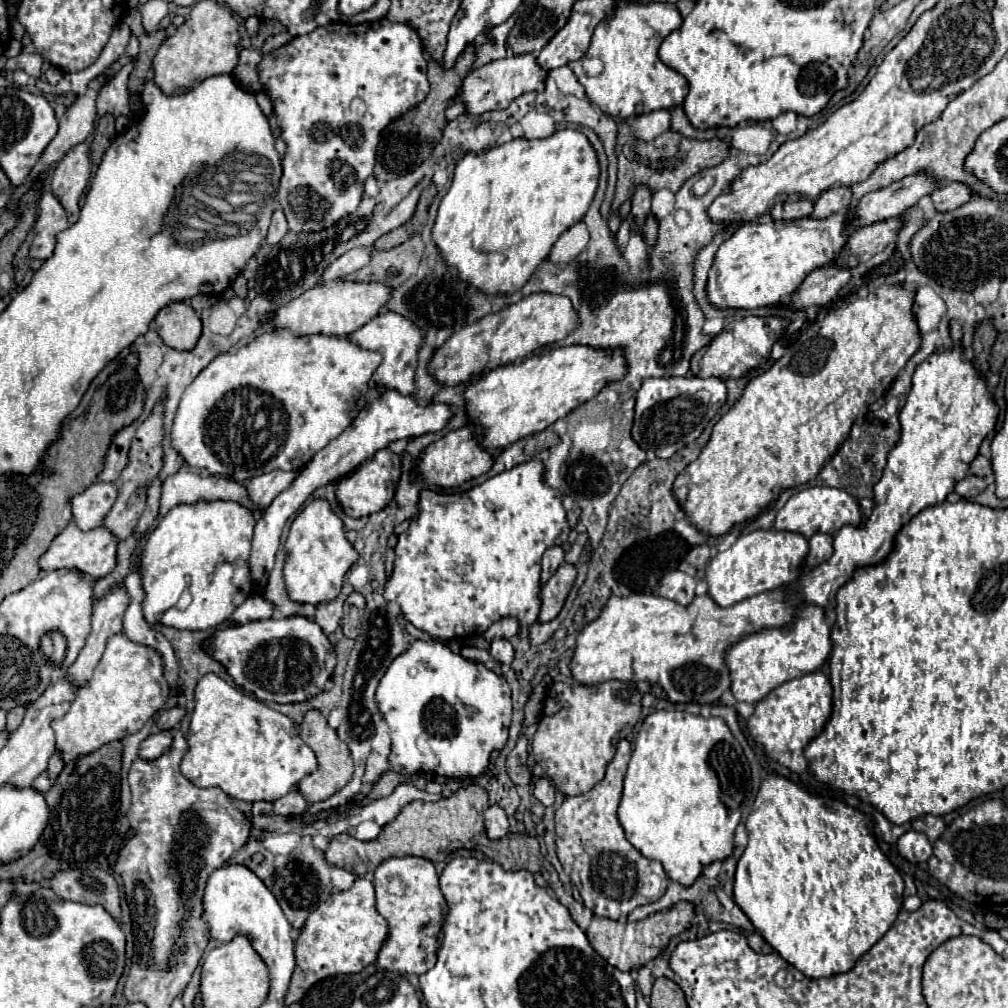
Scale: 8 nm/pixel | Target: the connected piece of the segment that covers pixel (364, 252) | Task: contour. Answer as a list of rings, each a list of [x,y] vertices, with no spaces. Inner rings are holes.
[[[355,247],[351,251],[347,251],[333,265],[329,265],[329,269],[323,273],[323,281],[343,279],[347,275],[353,275],[355,271],[359,271],[361,267],[365,267],[369,263],[371,253],[373,253],[373,247]]]

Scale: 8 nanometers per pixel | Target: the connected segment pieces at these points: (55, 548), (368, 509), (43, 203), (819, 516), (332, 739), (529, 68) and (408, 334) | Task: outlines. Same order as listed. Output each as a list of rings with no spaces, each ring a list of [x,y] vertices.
[[[73,521],[65,527],[63,533],[59,533],[51,547],[47,549],[47,553],[41,557],[39,567],[45,571],[53,571],[53,569],[77,569],[81,573],[91,575],[93,579],[101,579],[105,575],[109,575],[115,565],[117,565],[117,541],[115,535],[111,531],[107,531],[107,527],[95,527],[91,531],[81,531]]]
[[[385,447],[377,451],[377,455],[373,455],[371,459],[363,461],[353,473],[341,477],[337,485],[337,499],[349,517],[369,517],[371,513],[377,513],[389,505],[389,501],[395,495],[399,477],[401,477],[401,457]]]
[[[45,191],[39,201],[39,217],[35,221],[35,237],[29,247],[29,257],[33,259],[49,259],[55,249],[55,237],[59,231],[67,229],[67,215],[61,203],[53,197],[51,191]]]
[[[809,487],[795,493],[777,513],[773,527],[779,531],[793,531],[801,533],[803,537],[811,537],[813,533],[835,533],[843,525],[861,525],[861,509],[859,503],[845,493],[843,489],[833,487]]]
[[[307,711],[305,713],[305,719],[299,725],[299,733],[301,733],[301,739],[315,753],[319,767],[311,775],[307,775],[307,777],[301,779],[299,785],[297,785],[297,789],[305,797],[307,803],[325,801],[331,795],[335,795],[339,789],[343,789],[351,781],[351,777],[353,777],[353,761],[351,761],[349,747],[337,737],[337,733],[327,725],[327,719],[319,711]]]
[[[533,53],[517,55],[517,57],[505,57],[505,59],[493,61],[489,65],[483,65],[481,69],[473,69],[465,77],[463,87],[461,87],[461,91],[459,91],[459,95],[455,99],[463,101],[467,105],[469,113],[481,115],[481,113],[487,113],[487,111],[507,107],[513,99],[517,99],[523,93],[543,91],[545,79],[547,79],[547,69],[539,67],[537,57]]]
[[[385,311],[385,313],[377,315],[373,321],[369,321],[367,325],[363,325],[361,329],[357,329],[351,335],[351,341],[363,349],[379,351],[383,355],[383,363],[373,375],[377,387],[397,389],[401,395],[413,395],[417,391],[415,369],[417,369],[419,347],[423,345],[425,335],[423,335],[421,327],[415,327],[415,323],[411,323],[411,319],[407,319],[403,315],[395,315],[393,311]]]

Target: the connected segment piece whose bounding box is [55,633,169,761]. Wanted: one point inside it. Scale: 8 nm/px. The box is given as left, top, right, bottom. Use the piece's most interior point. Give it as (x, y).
(128, 685)

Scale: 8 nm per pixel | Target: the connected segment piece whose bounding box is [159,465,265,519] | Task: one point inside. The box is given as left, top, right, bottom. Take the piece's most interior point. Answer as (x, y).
(188, 485)

